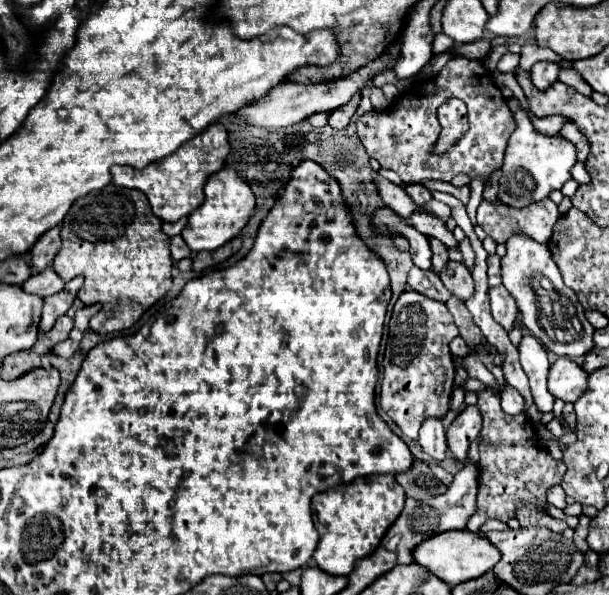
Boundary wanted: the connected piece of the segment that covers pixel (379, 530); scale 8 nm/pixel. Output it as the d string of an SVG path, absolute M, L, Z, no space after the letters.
M375 474L357 478L355 482L327 492L315 494L313 522L321 534L319 546L313 554L317 566L333 576L347 576L359 558L369 556L381 542L387 528L397 520L405 506L403 488L395 482L393 474Z

